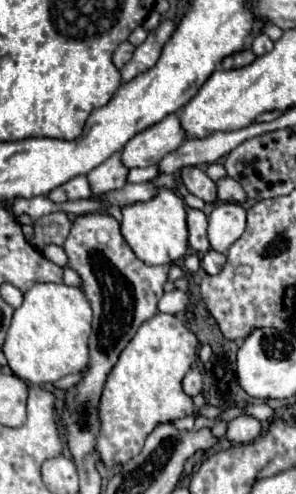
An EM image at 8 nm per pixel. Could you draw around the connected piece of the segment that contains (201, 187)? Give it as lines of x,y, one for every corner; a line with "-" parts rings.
184,167
180,171
182,183
186,185
188,193
204,199
206,203
216,201
216,183
200,169
200,167

